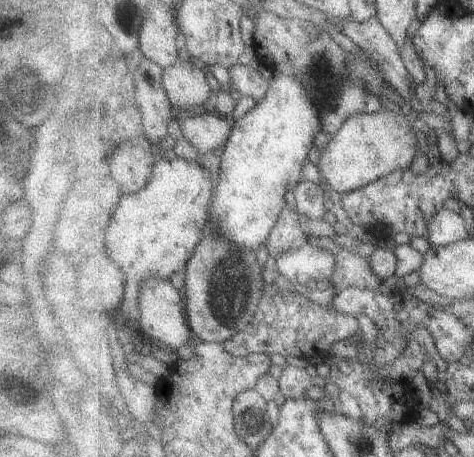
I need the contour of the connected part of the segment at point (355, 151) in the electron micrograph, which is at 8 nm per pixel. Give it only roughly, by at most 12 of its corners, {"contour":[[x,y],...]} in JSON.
{"contour":[[406,112],[353,114],[318,154],[327,192],[359,191],[421,148]]}

